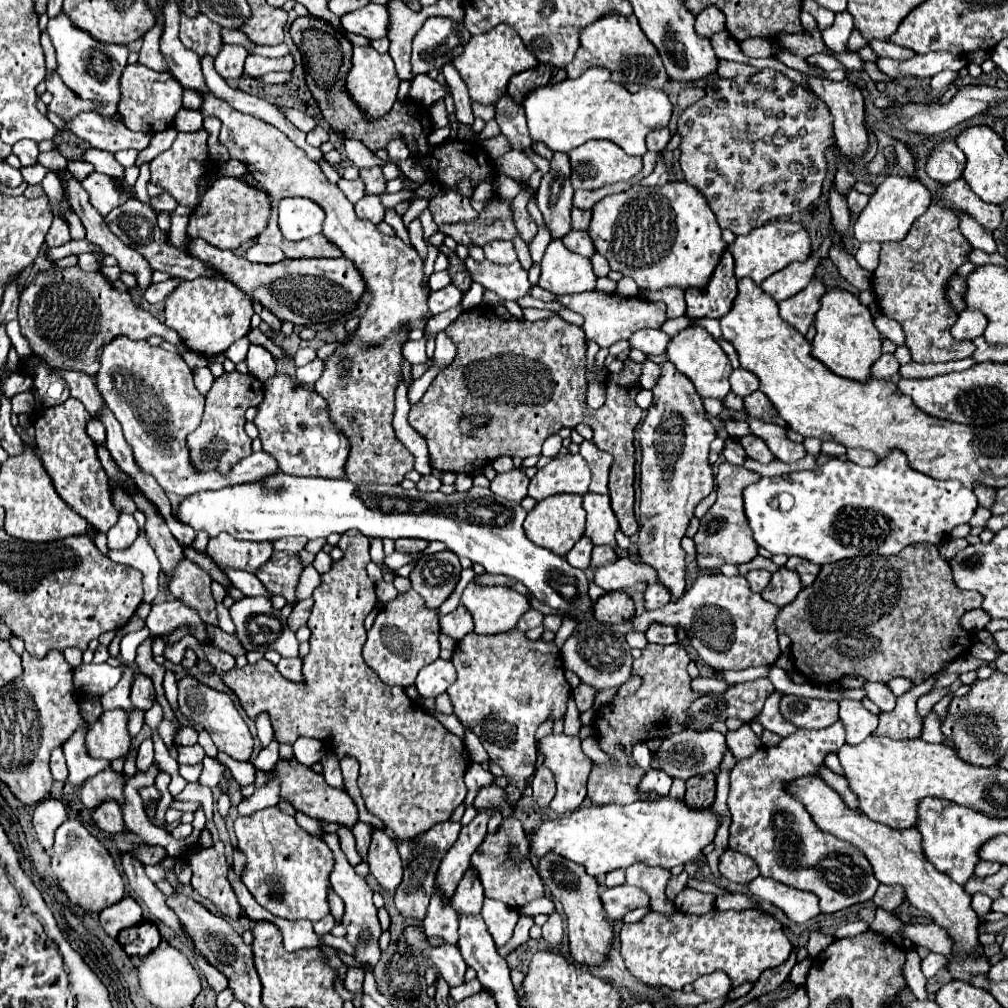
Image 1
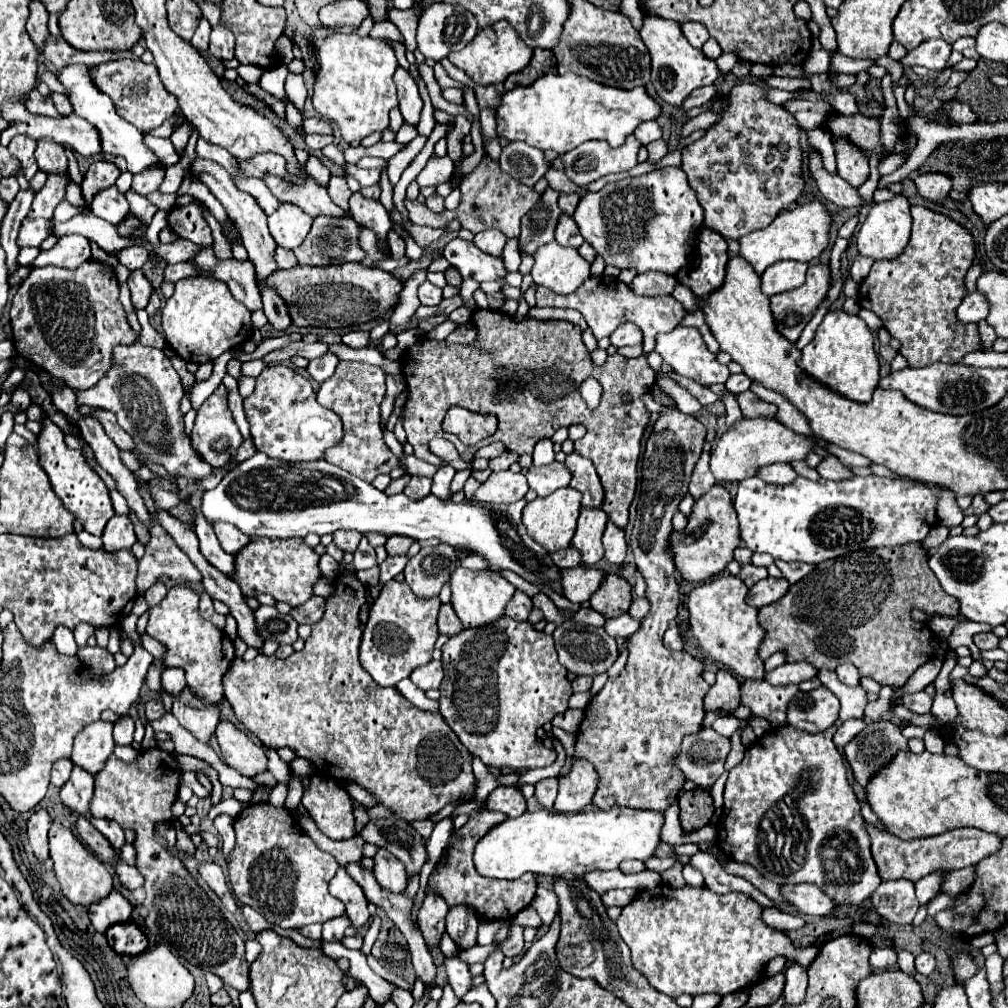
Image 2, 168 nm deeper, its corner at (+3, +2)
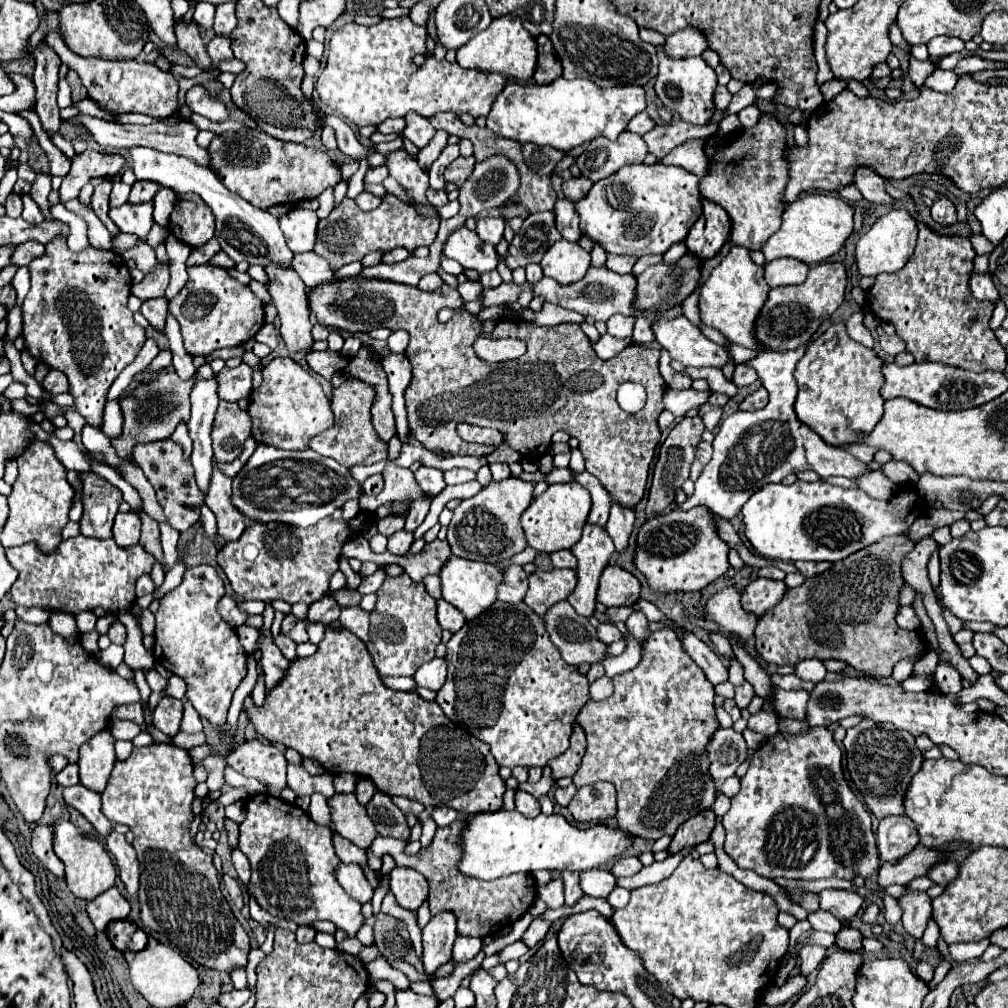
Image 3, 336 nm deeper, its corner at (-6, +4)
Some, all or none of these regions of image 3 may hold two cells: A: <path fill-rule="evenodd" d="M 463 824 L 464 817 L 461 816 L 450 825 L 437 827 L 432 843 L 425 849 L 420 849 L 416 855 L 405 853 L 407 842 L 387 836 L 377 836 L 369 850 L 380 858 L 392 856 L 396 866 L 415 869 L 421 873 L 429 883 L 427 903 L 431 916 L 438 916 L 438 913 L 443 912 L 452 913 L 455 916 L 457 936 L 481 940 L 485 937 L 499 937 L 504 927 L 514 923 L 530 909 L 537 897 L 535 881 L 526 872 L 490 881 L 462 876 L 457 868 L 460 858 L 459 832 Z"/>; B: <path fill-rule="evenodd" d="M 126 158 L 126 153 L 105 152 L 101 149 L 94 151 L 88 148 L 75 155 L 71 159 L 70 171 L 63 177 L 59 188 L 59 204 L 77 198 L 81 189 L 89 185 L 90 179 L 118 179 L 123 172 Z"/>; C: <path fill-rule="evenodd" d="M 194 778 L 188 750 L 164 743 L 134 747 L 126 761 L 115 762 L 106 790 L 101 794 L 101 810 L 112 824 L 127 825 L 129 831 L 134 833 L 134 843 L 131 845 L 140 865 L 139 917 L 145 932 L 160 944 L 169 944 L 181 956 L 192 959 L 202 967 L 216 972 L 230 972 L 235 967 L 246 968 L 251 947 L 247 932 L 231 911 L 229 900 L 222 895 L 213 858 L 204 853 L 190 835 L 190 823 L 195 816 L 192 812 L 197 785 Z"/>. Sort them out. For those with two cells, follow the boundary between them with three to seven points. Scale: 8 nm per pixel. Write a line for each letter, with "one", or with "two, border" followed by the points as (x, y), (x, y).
A: one
B: one
C: one

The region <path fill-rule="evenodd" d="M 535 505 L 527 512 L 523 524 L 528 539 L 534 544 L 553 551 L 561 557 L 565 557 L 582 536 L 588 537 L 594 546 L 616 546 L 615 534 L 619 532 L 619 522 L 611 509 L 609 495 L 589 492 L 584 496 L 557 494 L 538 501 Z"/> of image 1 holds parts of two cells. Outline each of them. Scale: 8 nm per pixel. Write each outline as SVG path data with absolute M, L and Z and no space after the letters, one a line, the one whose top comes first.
M587 492L583 496L586 522L584 536L594 546L616 546L615 534L619 532L619 522L611 509L609 495Z
M557 494L538 501L536 506L527 512L524 521L525 533L534 544L544 547L556 555L565 557L568 552L584 536L586 513L583 496L578 494Z

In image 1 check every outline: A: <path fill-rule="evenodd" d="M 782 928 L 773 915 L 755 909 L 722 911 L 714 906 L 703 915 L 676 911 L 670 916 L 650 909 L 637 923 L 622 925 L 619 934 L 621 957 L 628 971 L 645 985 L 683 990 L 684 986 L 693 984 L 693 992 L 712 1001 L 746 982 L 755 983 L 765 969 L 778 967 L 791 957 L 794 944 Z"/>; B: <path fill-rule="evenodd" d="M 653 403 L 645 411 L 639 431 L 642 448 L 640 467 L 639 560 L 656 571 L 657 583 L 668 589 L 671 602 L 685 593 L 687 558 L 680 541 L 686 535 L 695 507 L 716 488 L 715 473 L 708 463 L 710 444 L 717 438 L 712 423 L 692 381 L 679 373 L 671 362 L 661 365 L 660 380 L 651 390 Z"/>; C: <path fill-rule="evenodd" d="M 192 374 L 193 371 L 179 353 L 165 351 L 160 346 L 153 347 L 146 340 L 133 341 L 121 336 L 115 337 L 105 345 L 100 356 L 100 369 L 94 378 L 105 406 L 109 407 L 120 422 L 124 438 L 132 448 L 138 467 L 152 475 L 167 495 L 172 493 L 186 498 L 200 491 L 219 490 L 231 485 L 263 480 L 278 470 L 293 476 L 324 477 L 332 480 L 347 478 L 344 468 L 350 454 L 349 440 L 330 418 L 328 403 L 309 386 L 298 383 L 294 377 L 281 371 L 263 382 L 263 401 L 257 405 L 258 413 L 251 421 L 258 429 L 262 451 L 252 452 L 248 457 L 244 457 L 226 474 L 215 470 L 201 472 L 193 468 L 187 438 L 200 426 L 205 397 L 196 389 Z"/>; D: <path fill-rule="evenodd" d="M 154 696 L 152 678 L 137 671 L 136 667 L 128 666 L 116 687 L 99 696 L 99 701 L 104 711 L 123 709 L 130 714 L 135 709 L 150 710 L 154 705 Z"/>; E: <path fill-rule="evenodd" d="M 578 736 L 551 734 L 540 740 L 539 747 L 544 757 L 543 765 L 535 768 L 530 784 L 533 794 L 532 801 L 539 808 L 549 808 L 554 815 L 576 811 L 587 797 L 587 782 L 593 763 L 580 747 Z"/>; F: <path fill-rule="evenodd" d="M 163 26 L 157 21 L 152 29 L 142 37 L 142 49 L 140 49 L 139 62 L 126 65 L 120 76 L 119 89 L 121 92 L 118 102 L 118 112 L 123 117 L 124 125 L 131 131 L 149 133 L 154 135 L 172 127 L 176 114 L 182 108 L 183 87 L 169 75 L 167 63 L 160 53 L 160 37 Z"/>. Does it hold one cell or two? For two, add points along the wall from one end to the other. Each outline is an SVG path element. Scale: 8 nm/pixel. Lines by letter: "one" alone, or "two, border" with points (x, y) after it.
A: two, border (692, 983), (699, 976), (718, 970), (723, 971), (727, 975), (733, 987)
B: one
C: two, border (262, 450), (274, 459), (279, 469)
D: two, border (137, 671), (131, 684), (129, 695), (130, 701), (135, 708)
E: two, border (543, 765), (553, 774), (556, 785), (556, 790), (548, 805), (549, 807)
F: two, border (139, 62), (154, 70), (165, 70), (167, 72)

